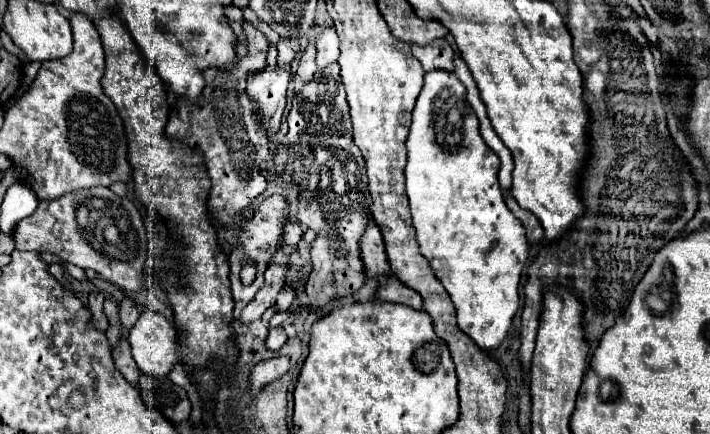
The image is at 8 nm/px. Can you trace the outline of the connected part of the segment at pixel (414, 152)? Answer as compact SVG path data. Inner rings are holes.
M443 69L425 73L425 85L417 97L407 137L405 179L413 227L417 231L421 253L427 257L455 303L459 327L485 351L499 347L513 323L513 315L519 309L521 271L529 257L525 227L507 209L499 189L497 171L499 157L495 157L479 135L479 121L465 101L465 85L455 77L455 73L443 73Z

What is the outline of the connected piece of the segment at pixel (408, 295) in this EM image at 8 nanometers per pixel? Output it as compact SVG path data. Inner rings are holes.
M389 277L385 287L379 287L377 297L381 301L391 301L391 303L401 303L401 305L409 305L413 309L423 309L423 299L419 297L419 293L415 293L411 287L403 285L397 277Z

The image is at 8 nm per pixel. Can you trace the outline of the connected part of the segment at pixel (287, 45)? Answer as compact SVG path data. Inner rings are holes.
M281 39L277 43L277 49L279 49L279 63L281 65L293 65L297 53L299 53L299 41L295 39Z

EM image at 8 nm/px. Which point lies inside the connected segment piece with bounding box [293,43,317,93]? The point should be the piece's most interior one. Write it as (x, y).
(307, 66)

